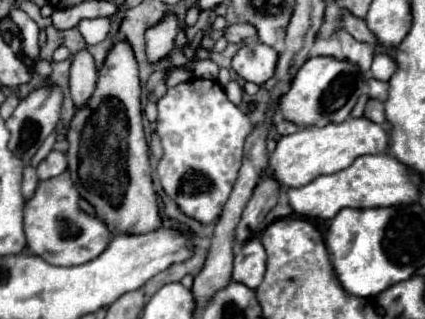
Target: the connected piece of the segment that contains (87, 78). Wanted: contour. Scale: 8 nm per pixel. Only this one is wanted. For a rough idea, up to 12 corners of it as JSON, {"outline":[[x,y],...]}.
{"outline":[[86,48],[70,66],[76,108],[92,96],[98,70]]}

